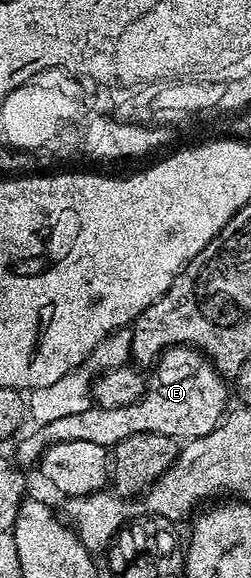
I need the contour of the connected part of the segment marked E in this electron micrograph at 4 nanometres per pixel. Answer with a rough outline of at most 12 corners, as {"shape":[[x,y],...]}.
{"shape":[[165,349],[146,393],[35,427],[17,463],[56,442],[113,449],[132,434],[187,442],[228,412],[203,352]]}

